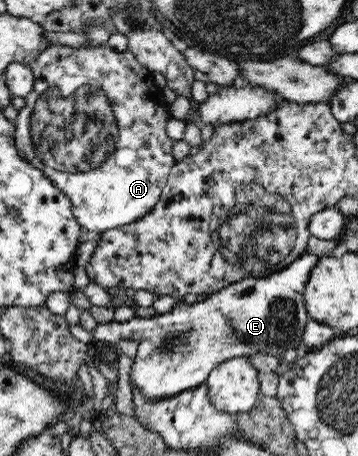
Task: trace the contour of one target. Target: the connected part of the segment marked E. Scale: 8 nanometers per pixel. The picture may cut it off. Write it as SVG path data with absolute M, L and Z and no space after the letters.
M304 252L302 257L279 272L268 276L251 275L239 282L230 284L214 294L207 295L203 301L188 304L177 303L166 313L153 317L137 317L126 322L106 322L97 324L92 336L94 341L106 344L122 344L131 339L137 342L138 348L130 371L130 381L135 390L139 390L150 400L172 398L186 390L198 388L208 378L212 370L221 362L231 358L246 357L262 352L272 356L282 357L284 352L299 349L303 345L305 326L309 319L305 307L305 284L308 283L312 268L318 264L318 256Z

